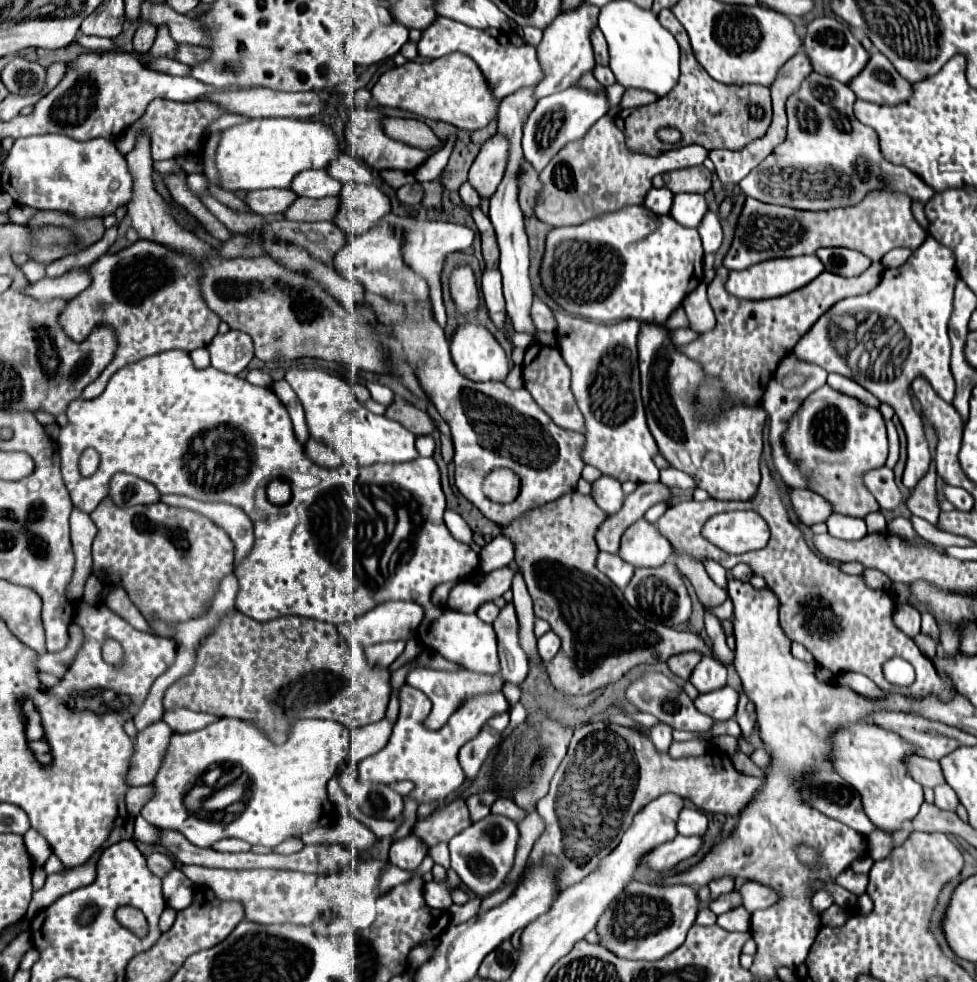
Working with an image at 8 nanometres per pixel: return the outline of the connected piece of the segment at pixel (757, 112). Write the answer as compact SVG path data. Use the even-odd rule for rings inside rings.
M664 8L658 14L660 24L668 28L680 42L682 46L682 74L680 82L672 92L666 96L658 98L652 104L632 108L632 110L622 110L620 118L624 120L624 136L626 136L626 146L630 152L638 154L648 154L648 156L658 156L664 154L672 148L688 146L688 144L698 144L704 146L706 150L712 148L726 148L726 150L742 150L750 142L758 140L760 136L766 134L770 122L772 122L772 100L770 100L770 88L766 86L728 86L718 80L714 80L696 60L690 38L684 30L684 26L676 20L672 10ZM662 128L676 128L682 134L682 140L678 144L666 144L658 138L658 132Z

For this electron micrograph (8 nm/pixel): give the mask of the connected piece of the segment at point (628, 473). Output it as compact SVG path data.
M554 310L554 318L560 354L572 370L572 392L588 424L586 464L600 468L602 474L614 476L620 482L658 482L660 470L654 464L654 456L660 454L660 450L648 430L640 398L636 354L640 322L624 320L618 324L596 324L564 310Z

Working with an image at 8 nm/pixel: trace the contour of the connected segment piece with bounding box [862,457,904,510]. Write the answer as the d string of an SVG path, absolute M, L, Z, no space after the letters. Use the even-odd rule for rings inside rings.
M888 457L885 465L889 468L882 466L882 468L866 472L862 476L862 482L872 492L872 496L880 504L880 508L894 510L904 500L904 494L900 492L900 488L894 482L894 472L890 468L893 469L895 466L888 466Z

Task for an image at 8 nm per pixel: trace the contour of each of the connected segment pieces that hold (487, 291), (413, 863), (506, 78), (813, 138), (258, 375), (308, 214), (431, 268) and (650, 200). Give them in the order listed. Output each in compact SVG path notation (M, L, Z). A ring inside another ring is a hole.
M496 264L492 268L484 268L484 274L482 274L482 296L484 296L484 302L488 306L490 318L504 332L506 310L504 310L504 296L502 296L502 276L500 276L500 270L498 270Z
M414 834L396 840L390 848L390 860L406 872L416 872L426 854L428 854L426 842L422 842L422 838Z
M436 18L434 24L430 24L426 30L422 30L422 36L418 42L418 54L428 56L428 58L440 58L440 56L446 56L452 52L462 52L462 54L470 56L480 66L484 76L488 78L488 82L498 98L514 94L520 88L536 86L544 78L544 68L538 60L534 46L522 44L520 48L516 48L512 42L498 40L488 30L470 28L470 26L450 20L450 18Z
M812 72L800 86L796 94L788 98L788 136L786 142L780 144L774 152L772 158L774 162L810 162L810 168L828 168L840 170L842 174L848 174L848 182L852 186L852 194L848 198L834 198L834 200L820 200L820 202L800 202L794 198L776 198L772 192L760 192L758 180L746 176L740 182L740 188L746 196L756 198L766 204L776 204L784 202L784 206L792 206L798 210L830 210L830 208L846 208L860 204L868 192L872 190L892 190L892 192L908 192L908 196L914 202L926 204L934 194L932 188L924 184L922 178L918 178L914 172L910 172L904 166L896 166L888 162L882 152L880 152L880 138L876 130L870 126L864 126L858 122L858 118L852 112L852 106L856 102L856 94L846 86L836 82L834 78L822 76Z
M250 370L248 376L246 376L246 380L252 382L252 384L256 384L256 386L264 386L264 388L272 386L272 378L266 372L262 372L262 370Z
M298 198L286 212L286 220L294 220L294 222L324 222L324 220L332 220L334 214L340 208L340 198Z
M388 214L388 218L384 218L384 222L394 224L394 226L400 226L404 230L404 260L418 274L424 274L424 278L428 278L428 282L432 282L432 312L434 312L434 320L442 328L446 328L446 312L444 312L444 304L442 304L440 280L436 280L436 278L440 276L440 270L442 270L442 264L444 264L446 254L456 252L456 250L468 250L474 244L474 240L476 240L476 230L470 230L464 224L400 218L396 214Z
M652 188L646 196L644 206L648 210L652 210L654 214L670 214L672 198L674 198L674 194L668 188Z

